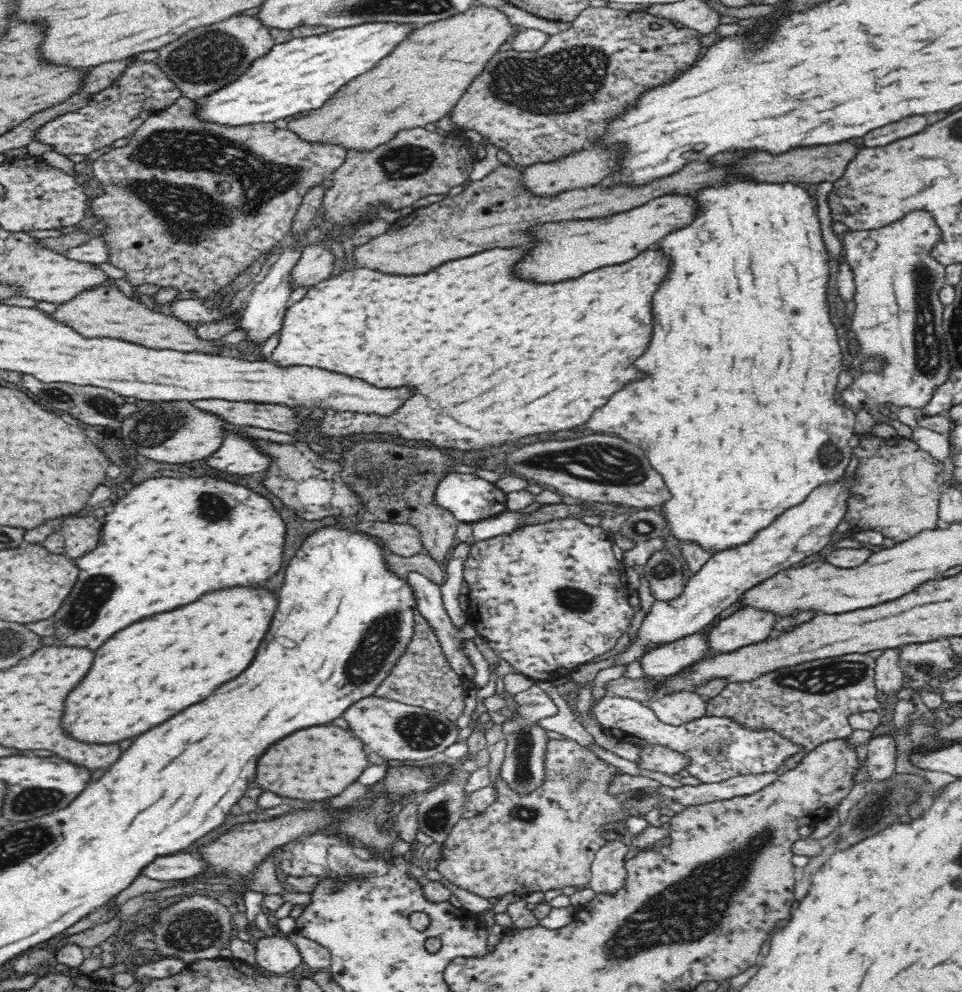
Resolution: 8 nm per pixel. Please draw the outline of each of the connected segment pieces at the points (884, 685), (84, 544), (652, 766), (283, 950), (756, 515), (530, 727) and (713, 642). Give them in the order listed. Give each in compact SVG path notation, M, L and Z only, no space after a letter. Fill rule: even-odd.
M888 648L875 659L875 684L884 695L898 694L905 686L904 672L898 662L899 648Z
M68 518L62 526L62 536L66 542L66 552L70 558L80 558L88 552L92 552L92 548L96 548L98 540L100 540L100 528L102 524L92 518Z
M659 745L644 747L640 752L640 760L637 761L637 765L644 770L668 775L680 772L688 763L688 757Z
M266 936L256 943L255 960L258 967L276 975L288 974L303 962L296 945L286 937L277 936Z
M730 180L722 188L706 188L698 196L700 214L692 226L668 234L660 248L672 258L670 276L654 294L652 314L654 314L654 334L648 350L636 360L636 368L646 372L644 380L630 382L624 390L616 392L606 406L597 408L586 424L579 427L615 434L638 448L650 461L652 469L662 476L670 491L670 498L661 505L661 515L667 520L669 534L680 542L691 541L706 552L718 553L726 548L746 544L788 508L806 500L809 493L822 484L843 478L852 458L856 415L836 400L836 380L847 359L846 350L840 350L836 328L830 318L830 308L826 306L828 290L828 254L822 242L822 231L817 209L814 208L808 191L796 184L752 184L744 180Z
M536 684L530 686L524 692L518 692L512 696L514 706L507 715L495 716L495 719L502 724L503 737L506 739L506 750L504 750L504 760L500 767L499 776L507 782L517 794L528 794L536 788L542 786L544 782L544 759L549 738L546 729L540 727L539 721L542 718L555 716L558 708L553 700L544 693L542 688Z
M743 606L718 621L709 633L709 648L716 652L732 652L740 647L756 644L773 635L773 624L781 617L773 612Z

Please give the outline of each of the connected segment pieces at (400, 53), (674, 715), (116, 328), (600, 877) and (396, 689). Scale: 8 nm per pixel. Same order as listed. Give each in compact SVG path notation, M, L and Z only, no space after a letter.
M476 3L463 13L448 17L446 20L422 25L422 28L412 32L412 36L401 40L400 44L390 52L390 56L384 56L384 60L376 64L376 68L371 68L370 72L344 84L322 107L299 119L287 122L287 129L308 143L330 143L344 146L348 151L372 150L378 144L392 140L398 130L416 128L416 126L422 128L424 124L435 123L440 118L444 118L460 100L460 96L468 90L468 86L476 76L484 72L488 60L516 31L517 28L510 23L504 12L481 3Z
M681 691L656 698L650 709L665 724L684 725L704 717L707 703L696 692Z
M111 283L80 292L74 300L59 304L58 312L54 312L52 316L86 338L98 338L98 336L120 338L142 344L146 348L172 348L178 352L206 352L206 354L222 350L225 345L222 339L200 340L191 324L176 319L174 315L152 310L140 301L134 301Z
M618 837L604 843L591 864L590 886L596 893L615 893L627 877L624 857L631 848Z
M414 608L414 633L406 652L400 656L394 668L373 696L399 701L433 712L440 712L450 721L455 722L466 712L463 695L472 688L471 682L454 672L444 656L443 648L430 628L427 620Z

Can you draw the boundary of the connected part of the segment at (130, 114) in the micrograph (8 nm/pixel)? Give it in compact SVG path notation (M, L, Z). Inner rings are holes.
M152 62L132 64L126 72L113 80L110 86L91 96L88 104L76 112L66 112L40 126L34 140L52 146L58 154L90 154L103 146L127 137L152 115L167 109L181 92L172 84L165 72Z

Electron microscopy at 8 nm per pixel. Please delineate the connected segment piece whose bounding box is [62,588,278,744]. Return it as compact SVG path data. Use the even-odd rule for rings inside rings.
M224 588L200 596L200 600L176 608L176 612L150 616L148 620L140 620L138 624L116 632L112 640L106 640L104 646L96 650L90 672L68 696L62 720L64 730L82 742L120 742L154 728L154 724L168 720L176 710L184 710L190 704L208 698L218 686L236 678L252 664L258 646L270 628L276 604L278 600L274 594L264 588Z

